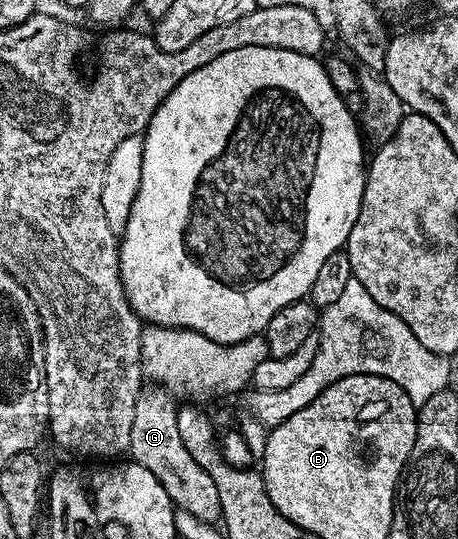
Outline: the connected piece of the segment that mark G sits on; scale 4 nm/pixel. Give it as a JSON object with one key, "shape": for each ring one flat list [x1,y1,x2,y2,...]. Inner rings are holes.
{"shape":[[149,384,142,389,135,404,135,421,131,424,131,444,128,453,132,461,143,464,159,484,163,484,163,492,173,501,176,509,191,512,191,516,199,516,199,520,216,523,221,516,219,504,219,488,211,481,211,475,204,467,195,464,191,452,183,448,183,439,179,436,177,423,178,403,174,395,164,386]]}

